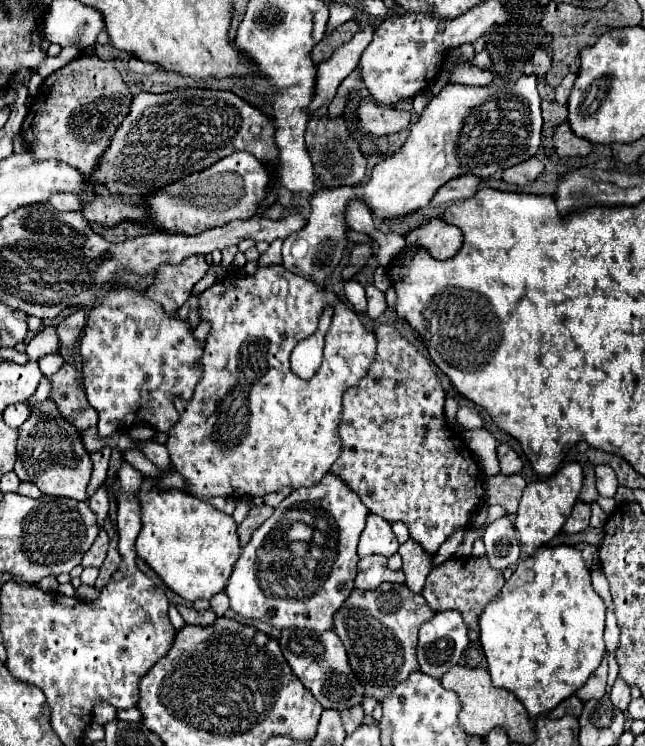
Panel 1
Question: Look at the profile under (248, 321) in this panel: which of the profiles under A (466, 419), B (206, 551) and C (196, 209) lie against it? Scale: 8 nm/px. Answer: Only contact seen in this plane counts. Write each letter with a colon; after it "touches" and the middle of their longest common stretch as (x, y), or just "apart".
A: apart
B: touches (197, 496)
C: apart

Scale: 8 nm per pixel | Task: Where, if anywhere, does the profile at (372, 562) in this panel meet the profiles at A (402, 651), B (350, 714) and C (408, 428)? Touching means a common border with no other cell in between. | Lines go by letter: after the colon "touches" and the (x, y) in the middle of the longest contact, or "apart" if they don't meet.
A: touches (379, 585)
B: apart
C: touches (374, 554)

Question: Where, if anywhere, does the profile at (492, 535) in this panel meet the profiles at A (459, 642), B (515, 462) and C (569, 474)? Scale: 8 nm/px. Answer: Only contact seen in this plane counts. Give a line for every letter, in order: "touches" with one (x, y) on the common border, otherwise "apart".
A: apart
B: apart
C: touches (517, 536)

